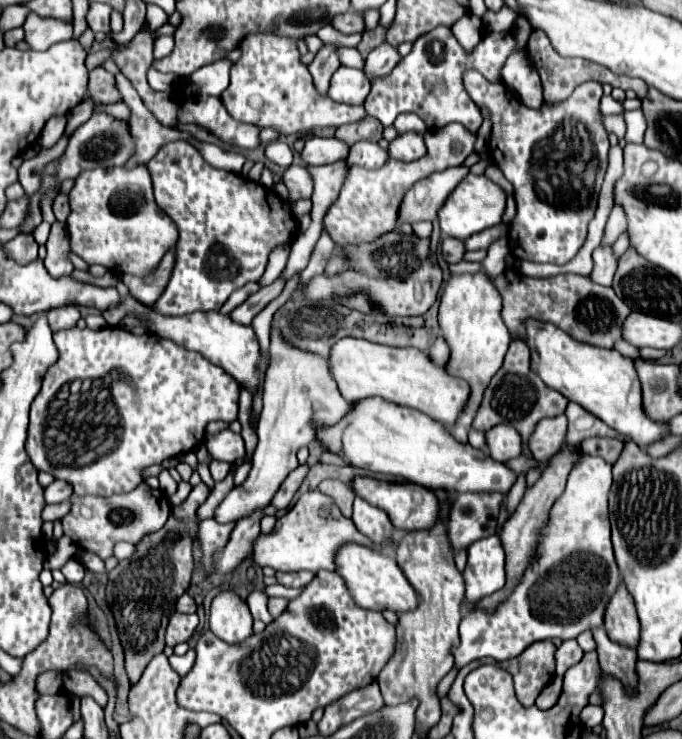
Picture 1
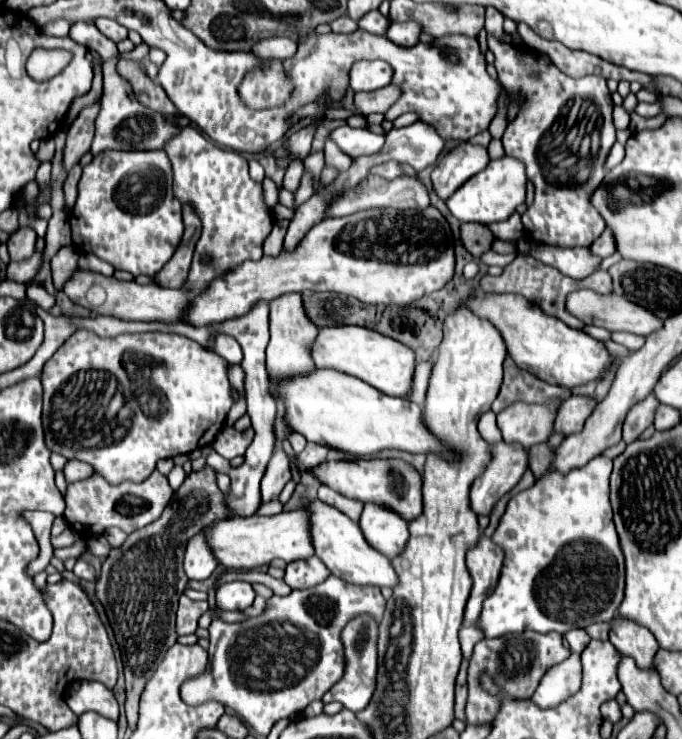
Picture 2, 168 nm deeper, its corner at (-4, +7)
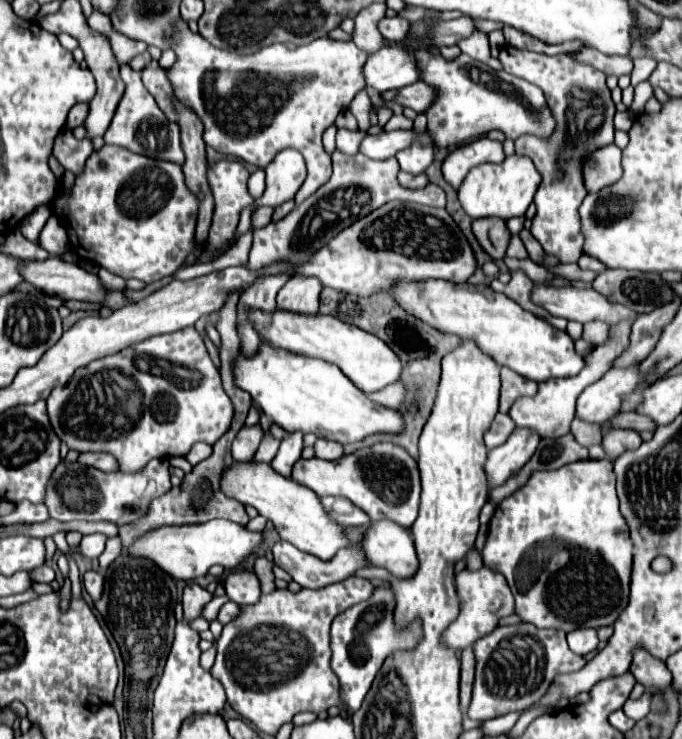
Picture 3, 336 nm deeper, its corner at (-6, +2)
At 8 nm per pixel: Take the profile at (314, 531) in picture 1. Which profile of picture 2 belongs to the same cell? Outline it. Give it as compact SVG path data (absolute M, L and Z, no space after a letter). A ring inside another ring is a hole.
M300 507L288 513L278 513L272 517L236 517L218 521L208 533L206 543L218 561L218 565L226 569L254 569L268 565L272 559L296 561L312 557L312 543L310 543L310 527L308 527L308 513Z

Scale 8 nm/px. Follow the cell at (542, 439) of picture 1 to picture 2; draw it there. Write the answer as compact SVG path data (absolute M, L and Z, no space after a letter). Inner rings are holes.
M570 395L558 409L558 417L556 417L556 433L576 433L584 427L584 421L590 417L590 413L594 411L596 401L592 397L584 397L584 395Z

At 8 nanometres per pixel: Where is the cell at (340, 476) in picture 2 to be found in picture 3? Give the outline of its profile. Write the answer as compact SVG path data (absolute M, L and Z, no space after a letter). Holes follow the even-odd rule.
M376 444L372 448L360 448L350 456L328 462L320 458L298 460L292 470L292 480L312 488L318 496L342 496L362 508L370 520L394 520L396 524L410 528L418 516L420 504L420 476L418 464L394 444Z

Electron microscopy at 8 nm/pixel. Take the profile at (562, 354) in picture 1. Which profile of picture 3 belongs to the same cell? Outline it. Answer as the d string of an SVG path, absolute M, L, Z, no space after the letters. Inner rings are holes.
M444 280L410 282L398 284L394 296L404 310L408 308L408 314L420 316L422 322L442 332L476 340L476 344L490 354L498 366L508 366L528 380L546 382L552 378L576 376L586 364L584 356L576 352L574 340L566 332L552 328L548 322L520 308L514 300L494 292L486 284L472 286Z

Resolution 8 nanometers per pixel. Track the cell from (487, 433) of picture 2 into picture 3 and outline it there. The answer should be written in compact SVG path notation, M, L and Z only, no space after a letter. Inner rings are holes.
M498 412L496 418L494 418L494 422L492 422L492 426L490 426L490 430L488 430L488 434L484 434L486 446L488 448L496 448L496 446L504 444L508 440L508 436L512 434L514 428L516 426L512 424L512 420L506 414L500 414Z

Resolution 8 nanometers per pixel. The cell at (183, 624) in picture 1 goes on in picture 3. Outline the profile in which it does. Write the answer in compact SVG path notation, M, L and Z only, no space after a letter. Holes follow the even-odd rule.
M224 594L224 596L214 596L208 604L206 604L206 608L202 608L202 618L204 620L208 620L208 622L212 622L212 620L216 620L216 616L218 616L218 612L220 612L220 608L222 608L222 604L224 602L228 602L228 596Z

